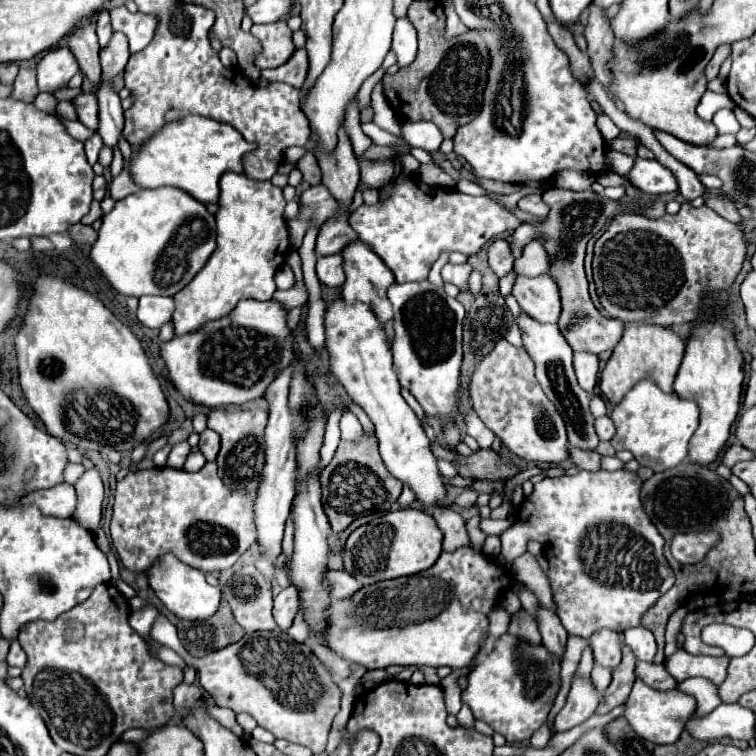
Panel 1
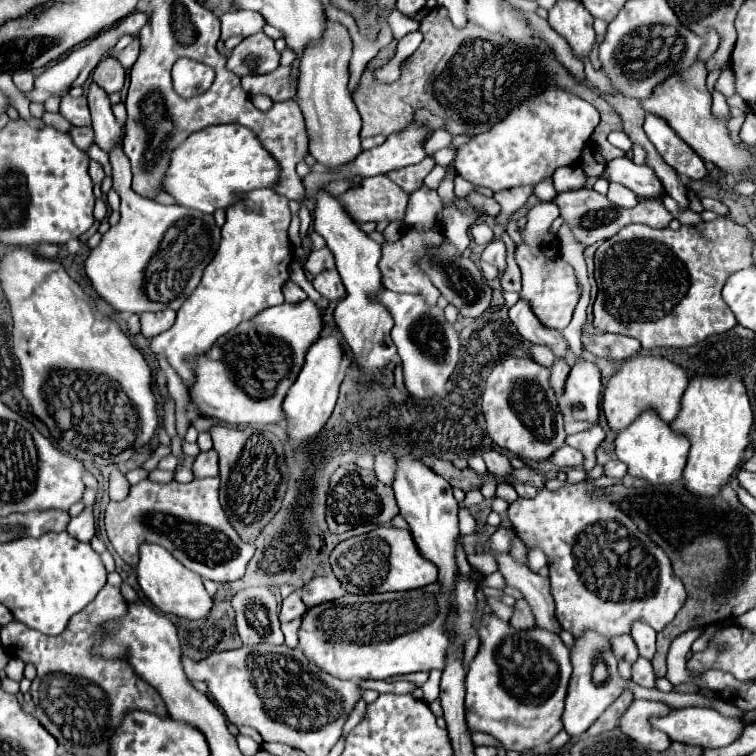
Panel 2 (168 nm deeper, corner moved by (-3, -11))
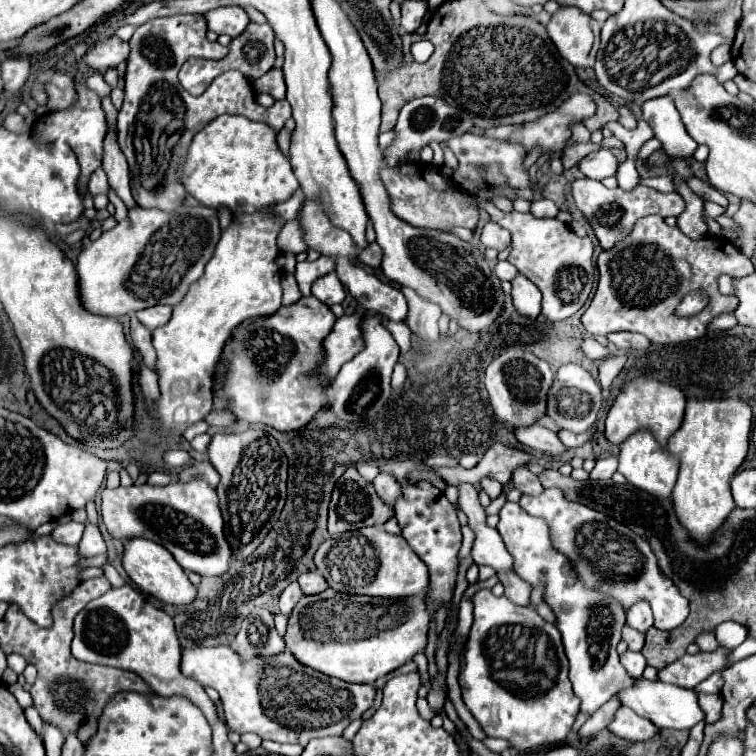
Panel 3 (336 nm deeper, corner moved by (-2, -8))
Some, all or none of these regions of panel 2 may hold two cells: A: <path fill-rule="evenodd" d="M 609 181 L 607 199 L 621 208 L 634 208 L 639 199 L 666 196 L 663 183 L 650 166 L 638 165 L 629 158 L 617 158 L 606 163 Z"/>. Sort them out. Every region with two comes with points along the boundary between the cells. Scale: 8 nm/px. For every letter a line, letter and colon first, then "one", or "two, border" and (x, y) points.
A: two, border (609, 183), (616, 182), (623, 185), (630, 189), (638, 199)

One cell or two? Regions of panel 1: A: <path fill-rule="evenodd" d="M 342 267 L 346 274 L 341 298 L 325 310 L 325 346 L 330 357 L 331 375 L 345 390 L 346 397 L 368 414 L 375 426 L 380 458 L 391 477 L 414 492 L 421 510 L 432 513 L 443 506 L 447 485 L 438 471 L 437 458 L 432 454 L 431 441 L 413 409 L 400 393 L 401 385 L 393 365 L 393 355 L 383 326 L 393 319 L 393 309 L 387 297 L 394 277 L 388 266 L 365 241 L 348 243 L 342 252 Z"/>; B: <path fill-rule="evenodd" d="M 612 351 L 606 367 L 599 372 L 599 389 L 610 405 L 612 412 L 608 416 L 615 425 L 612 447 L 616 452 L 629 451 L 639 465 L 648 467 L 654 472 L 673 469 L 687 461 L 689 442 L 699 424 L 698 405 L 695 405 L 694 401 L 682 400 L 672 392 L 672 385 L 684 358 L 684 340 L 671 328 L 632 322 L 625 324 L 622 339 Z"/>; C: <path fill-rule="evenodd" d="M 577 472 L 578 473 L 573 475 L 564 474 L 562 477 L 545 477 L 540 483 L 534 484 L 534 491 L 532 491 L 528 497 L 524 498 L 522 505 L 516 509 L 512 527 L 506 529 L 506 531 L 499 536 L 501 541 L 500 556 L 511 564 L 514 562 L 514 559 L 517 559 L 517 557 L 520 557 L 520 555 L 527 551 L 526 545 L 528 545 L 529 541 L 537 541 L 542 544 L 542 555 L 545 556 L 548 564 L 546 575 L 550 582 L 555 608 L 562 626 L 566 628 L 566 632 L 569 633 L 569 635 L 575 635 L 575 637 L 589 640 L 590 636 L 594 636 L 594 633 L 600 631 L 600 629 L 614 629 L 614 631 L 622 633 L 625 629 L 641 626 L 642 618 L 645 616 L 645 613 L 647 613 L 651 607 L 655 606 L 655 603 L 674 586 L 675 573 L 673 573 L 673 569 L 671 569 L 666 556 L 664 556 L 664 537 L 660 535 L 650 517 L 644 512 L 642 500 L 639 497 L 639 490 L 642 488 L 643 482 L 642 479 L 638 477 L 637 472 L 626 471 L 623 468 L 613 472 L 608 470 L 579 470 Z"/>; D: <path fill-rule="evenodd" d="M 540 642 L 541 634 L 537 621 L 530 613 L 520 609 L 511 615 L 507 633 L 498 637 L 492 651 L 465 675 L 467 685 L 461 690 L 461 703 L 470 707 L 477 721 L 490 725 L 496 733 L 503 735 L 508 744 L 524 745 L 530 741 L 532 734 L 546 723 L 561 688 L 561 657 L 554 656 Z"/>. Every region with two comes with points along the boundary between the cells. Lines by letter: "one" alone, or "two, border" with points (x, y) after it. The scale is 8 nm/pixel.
A: two, border (341, 298), (347, 301), (364, 303), (382, 326)
B: two, border (673, 392), (664, 392), (649, 377), (645, 377), (617, 403), (610, 407)
C: one
D: two, border (507, 633), (512, 633), (533, 643), (539, 643)

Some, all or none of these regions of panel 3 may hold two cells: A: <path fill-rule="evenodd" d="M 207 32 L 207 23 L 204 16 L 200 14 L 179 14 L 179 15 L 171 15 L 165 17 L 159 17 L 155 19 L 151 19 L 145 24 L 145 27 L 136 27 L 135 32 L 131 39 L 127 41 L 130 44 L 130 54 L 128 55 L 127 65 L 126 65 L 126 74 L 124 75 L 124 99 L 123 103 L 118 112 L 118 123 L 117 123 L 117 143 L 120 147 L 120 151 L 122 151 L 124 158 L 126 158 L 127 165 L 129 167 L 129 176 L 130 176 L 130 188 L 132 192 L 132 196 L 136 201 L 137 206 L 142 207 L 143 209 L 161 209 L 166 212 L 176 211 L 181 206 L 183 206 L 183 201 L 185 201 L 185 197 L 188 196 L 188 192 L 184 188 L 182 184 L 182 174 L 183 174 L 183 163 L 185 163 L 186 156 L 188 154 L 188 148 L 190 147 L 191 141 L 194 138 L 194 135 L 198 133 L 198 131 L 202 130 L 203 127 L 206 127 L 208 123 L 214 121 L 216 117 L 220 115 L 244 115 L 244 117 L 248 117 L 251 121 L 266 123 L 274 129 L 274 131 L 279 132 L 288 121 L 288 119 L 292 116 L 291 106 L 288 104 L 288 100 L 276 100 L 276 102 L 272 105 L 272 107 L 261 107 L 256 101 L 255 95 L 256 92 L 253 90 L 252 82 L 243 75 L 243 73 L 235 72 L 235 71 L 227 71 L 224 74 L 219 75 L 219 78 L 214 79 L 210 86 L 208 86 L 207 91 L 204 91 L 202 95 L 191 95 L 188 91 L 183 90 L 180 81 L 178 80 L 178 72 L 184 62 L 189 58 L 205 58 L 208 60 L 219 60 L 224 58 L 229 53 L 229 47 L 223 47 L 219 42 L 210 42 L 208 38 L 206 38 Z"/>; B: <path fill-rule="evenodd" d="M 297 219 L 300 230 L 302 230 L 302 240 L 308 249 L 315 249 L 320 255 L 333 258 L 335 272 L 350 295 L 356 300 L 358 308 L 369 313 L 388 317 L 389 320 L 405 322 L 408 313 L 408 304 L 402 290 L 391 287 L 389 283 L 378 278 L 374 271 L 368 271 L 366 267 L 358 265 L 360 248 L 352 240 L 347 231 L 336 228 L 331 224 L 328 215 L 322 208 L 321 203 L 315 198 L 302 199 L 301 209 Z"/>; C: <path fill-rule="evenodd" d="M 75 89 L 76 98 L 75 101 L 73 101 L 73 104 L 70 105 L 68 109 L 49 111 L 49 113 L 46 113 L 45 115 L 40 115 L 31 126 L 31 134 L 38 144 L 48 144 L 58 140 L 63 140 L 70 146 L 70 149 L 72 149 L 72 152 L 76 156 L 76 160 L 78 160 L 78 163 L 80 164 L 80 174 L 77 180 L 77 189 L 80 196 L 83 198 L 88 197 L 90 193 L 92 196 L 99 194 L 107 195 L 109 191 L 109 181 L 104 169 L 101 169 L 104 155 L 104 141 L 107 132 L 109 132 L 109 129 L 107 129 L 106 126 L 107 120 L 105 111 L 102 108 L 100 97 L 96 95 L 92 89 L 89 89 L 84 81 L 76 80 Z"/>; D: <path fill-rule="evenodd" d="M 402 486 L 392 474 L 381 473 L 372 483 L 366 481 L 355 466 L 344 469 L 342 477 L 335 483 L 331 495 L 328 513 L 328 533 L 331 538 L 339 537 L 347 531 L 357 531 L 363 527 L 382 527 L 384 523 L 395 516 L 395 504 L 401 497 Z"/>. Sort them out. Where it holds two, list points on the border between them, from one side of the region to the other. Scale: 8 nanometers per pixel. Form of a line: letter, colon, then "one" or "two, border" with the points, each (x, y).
A: one
B: one
C: two, border (100, 168), (88, 178), (89, 193)
D: two, border (372, 483), (377, 495), (393, 511)

